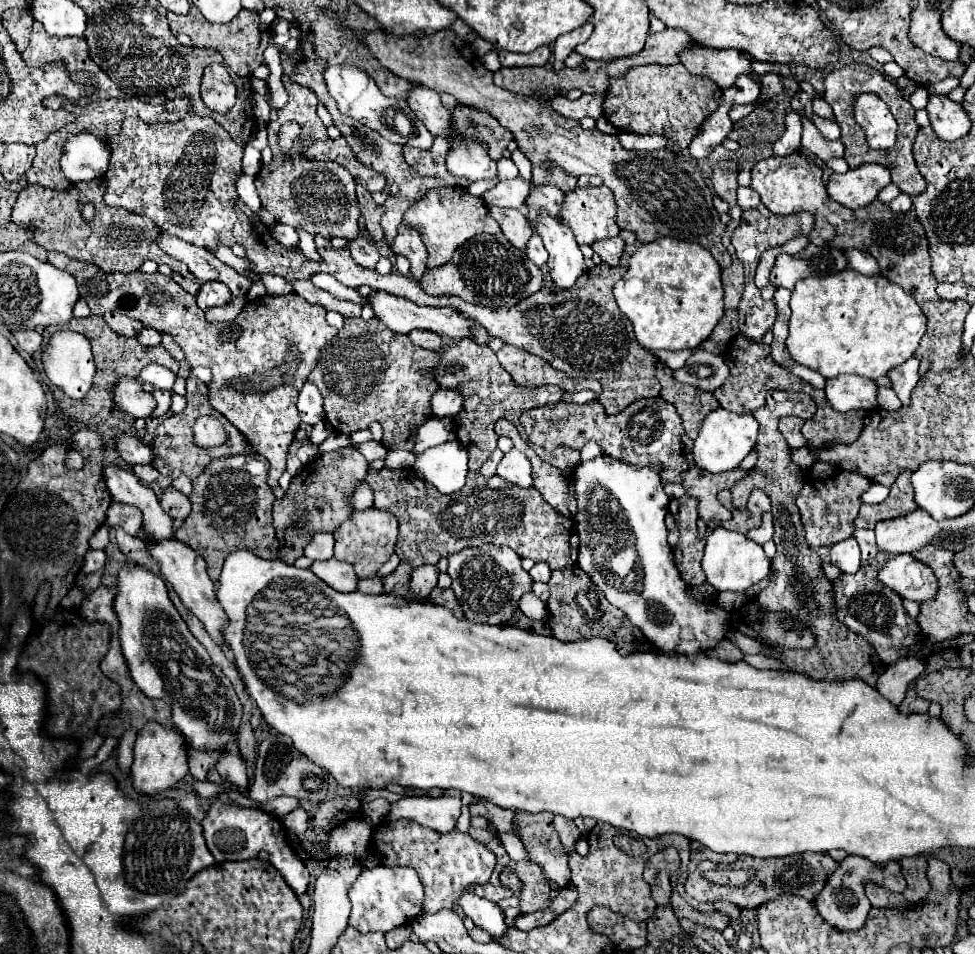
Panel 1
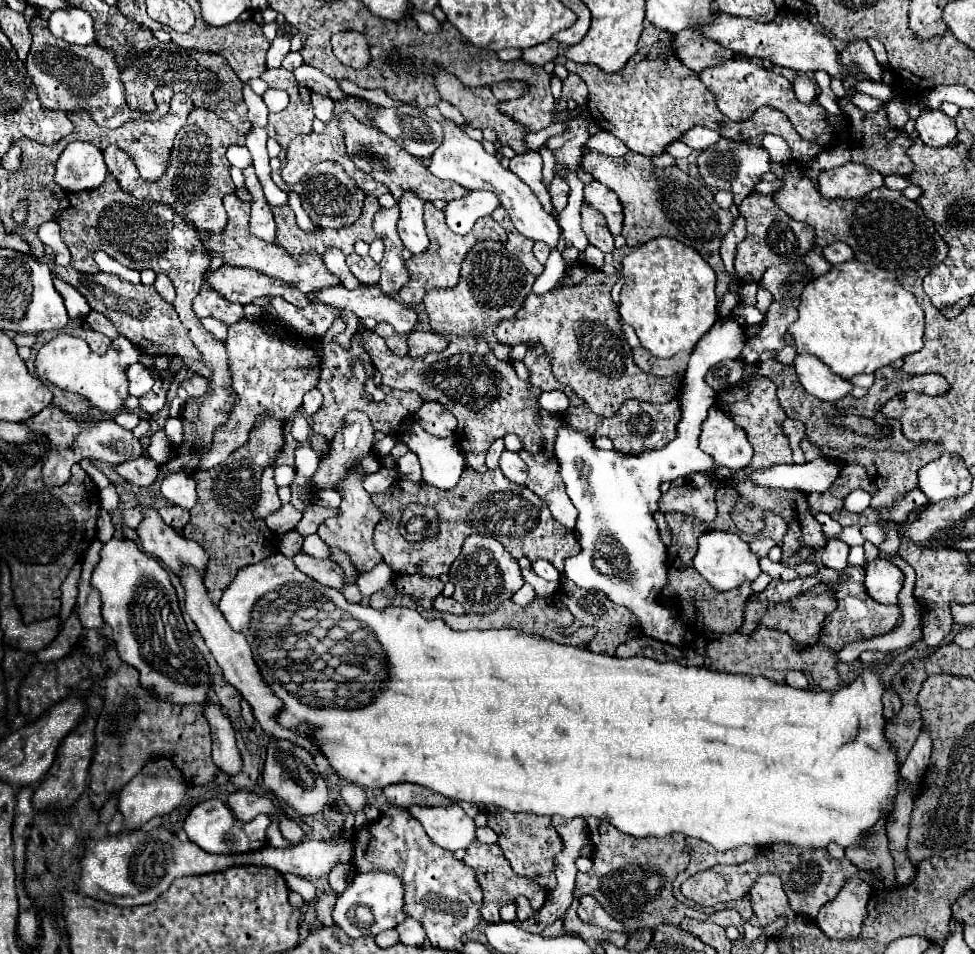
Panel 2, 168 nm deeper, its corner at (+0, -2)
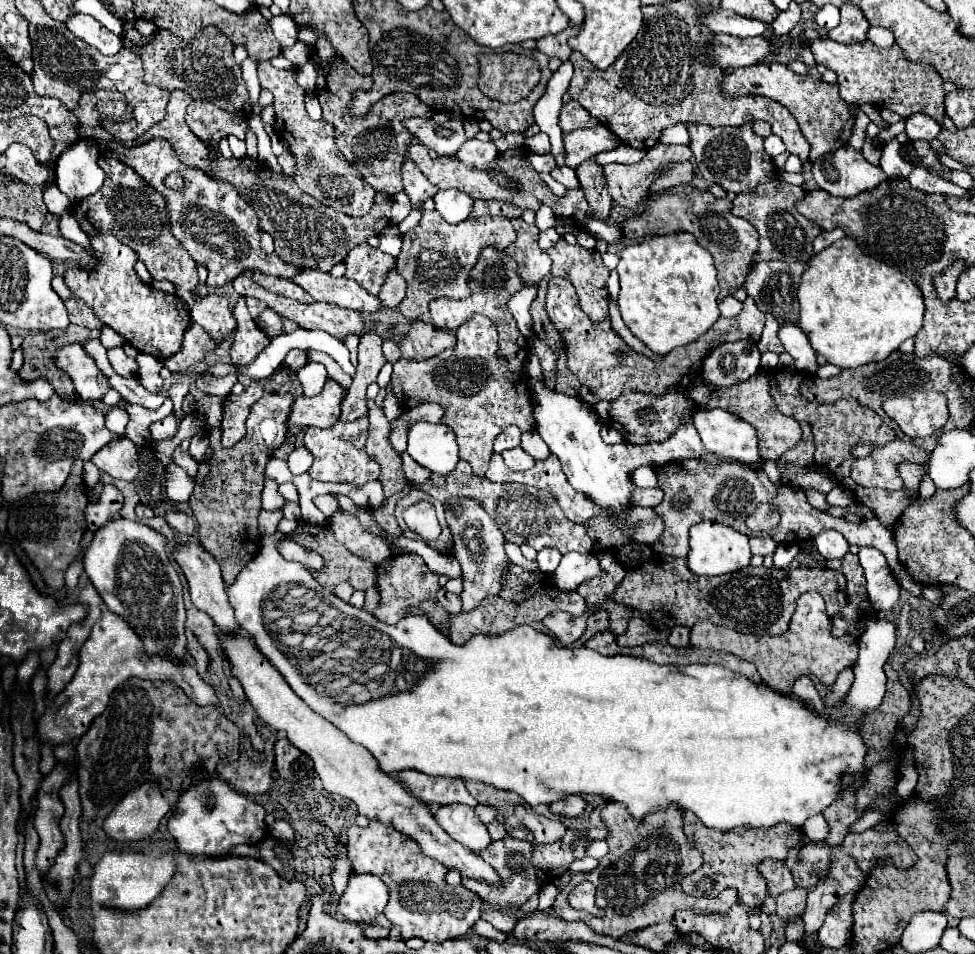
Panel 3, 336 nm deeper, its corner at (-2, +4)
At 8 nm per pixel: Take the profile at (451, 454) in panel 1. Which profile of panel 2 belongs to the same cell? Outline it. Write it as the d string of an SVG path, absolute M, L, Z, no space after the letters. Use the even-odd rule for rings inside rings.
M418 421L404 425L398 437L422 465L422 479L438 489L452 489L466 467L454 437L434 437L426 433Z

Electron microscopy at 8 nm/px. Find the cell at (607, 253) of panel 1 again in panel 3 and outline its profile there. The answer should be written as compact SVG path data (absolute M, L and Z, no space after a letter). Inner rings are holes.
M594 159L584 161L578 169L576 169L578 181L580 181L580 189L586 195L586 201L590 205L590 217L602 223L610 221L610 209L612 209L612 199L606 191L606 181L604 181L604 173L602 167L598 167L594 163Z

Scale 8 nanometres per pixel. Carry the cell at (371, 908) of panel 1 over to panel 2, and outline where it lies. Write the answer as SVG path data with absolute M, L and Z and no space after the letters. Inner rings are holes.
M358 873L352 879L350 887L338 897L332 911L332 919L350 937L376 937L380 931L394 929L406 919L402 905L402 885L398 877L392 877L390 873Z

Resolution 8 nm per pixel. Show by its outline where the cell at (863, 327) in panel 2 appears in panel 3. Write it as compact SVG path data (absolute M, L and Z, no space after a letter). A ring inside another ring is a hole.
M850 237L812 255L798 289L800 329L816 353L840 369L882 361L922 329L924 299L914 281L874 257L864 255Z

